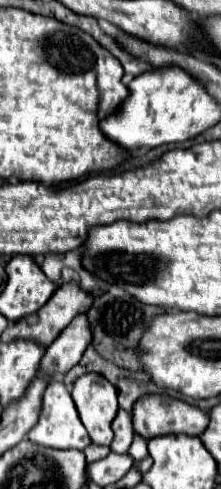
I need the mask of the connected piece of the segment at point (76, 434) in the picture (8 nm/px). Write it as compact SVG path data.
M51 379L51 383L47 385L39 421L27 433L27 439L35 445L43 445L43 447L51 447L51 449L79 449L79 451L83 451L87 445L91 445L91 439L77 415L71 393L65 389L61 379Z

